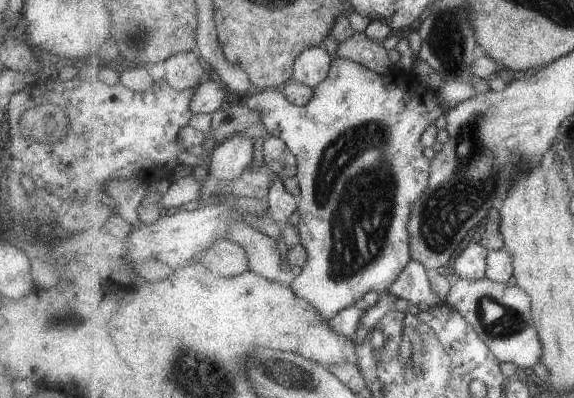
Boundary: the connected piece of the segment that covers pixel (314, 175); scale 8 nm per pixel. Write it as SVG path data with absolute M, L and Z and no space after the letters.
M337 57L334 60L334 64L332 64L330 78L315 88L314 98L306 106L300 107L290 102L283 89L256 93L247 100L248 107L264 114L263 123L270 134L283 138L292 149L292 152L298 157L299 173L297 178L301 187L299 208L302 214L298 227L302 236L301 243L306 246L310 256L308 256L308 264L304 266L302 273L293 281L292 288L294 288L294 292L298 296L302 296L304 300L312 302L326 320L332 320L343 310L350 308L358 302L368 301L384 291L389 291L398 282L402 272L413 261L410 220L412 220L412 214L414 214L416 200L420 200L424 190L428 190L430 178L432 178L432 159L426 156L426 146L422 142L422 136L438 118L447 116L452 108L444 108L439 90L434 90L423 84L420 78L416 78L416 76L412 76L412 84L404 82L400 88L390 88L390 86L392 84L388 84L387 75L378 74L378 71L374 72L374 70L364 66L362 63Z

